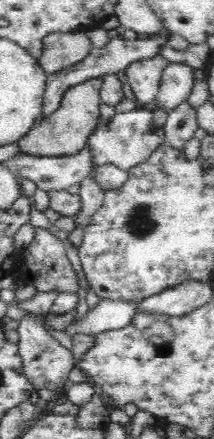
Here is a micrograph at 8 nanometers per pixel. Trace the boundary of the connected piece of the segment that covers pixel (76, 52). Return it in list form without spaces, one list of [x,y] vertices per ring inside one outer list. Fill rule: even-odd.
[[[82,30],[48,32],[42,36],[37,61],[46,73],[53,73],[82,60],[89,48],[90,44]]]

